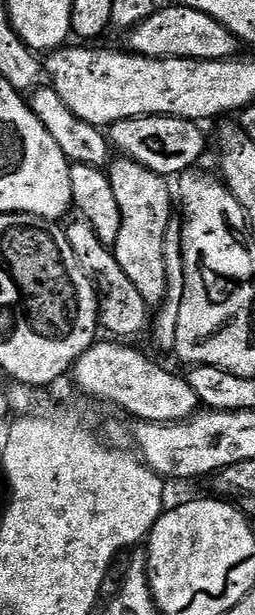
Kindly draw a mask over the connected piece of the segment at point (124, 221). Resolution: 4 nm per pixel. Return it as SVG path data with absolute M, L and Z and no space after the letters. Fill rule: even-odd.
M128 158L114 159L108 165L107 175L121 215L118 238L111 245L113 257L117 259L119 266L123 266L123 274L131 278L135 290L139 290L139 298L143 298L146 306L160 306L165 301L167 290L163 238L167 234L169 221L175 216L175 196L171 191L170 181Z

